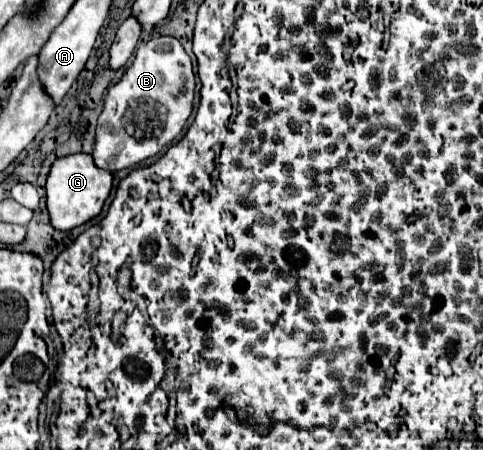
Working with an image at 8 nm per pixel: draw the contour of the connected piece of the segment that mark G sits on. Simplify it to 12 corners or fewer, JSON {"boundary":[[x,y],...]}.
{"boundary":[[91,154],[57,158],[45,186],[51,224],[97,216],[113,174]]}

